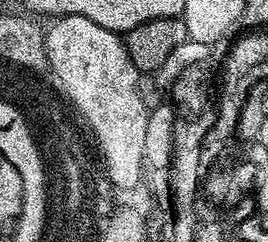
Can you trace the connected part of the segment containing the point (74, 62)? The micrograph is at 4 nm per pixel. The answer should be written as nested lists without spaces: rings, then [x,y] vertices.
[[[62,16],[47,25],[44,41],[47,67],[63,77],[71,93],[72,107],[79,105],[95,125],[108,158],[138,158],[138,162],[144,162],[142,146],[150,110],[138,94],[141,73],[130,62],[123,39],[98,26],[98,22],[90,22],[90,18]]]

